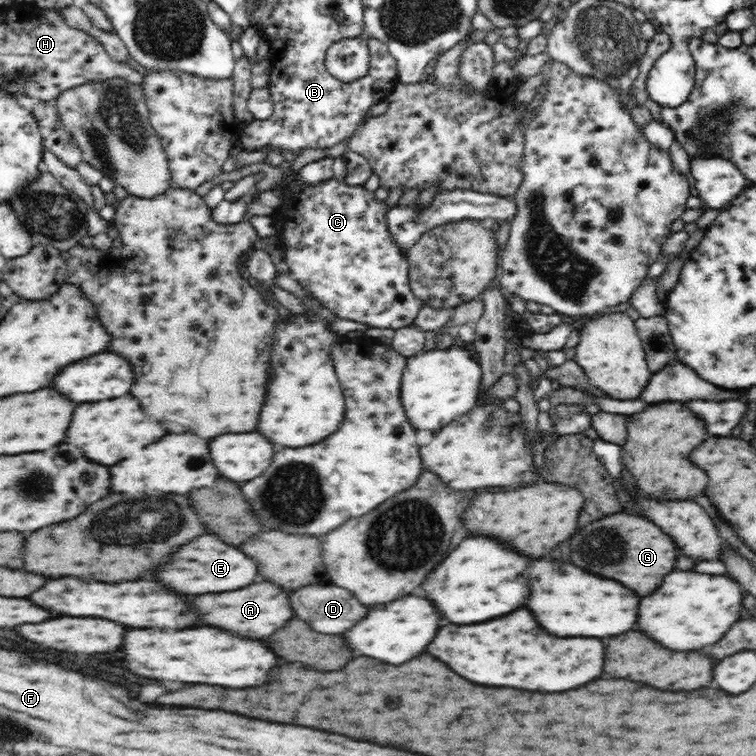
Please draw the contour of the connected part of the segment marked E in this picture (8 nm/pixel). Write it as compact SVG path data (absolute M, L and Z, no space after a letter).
M206 534L192 544L184 546L176 556L174 564L164 568L158 576L160 582L166 586L182 592L182 594L220 594L220 592L232 592L236 588L246 588L248 584L256 582L256 560L248 558L240 548L234 548L230 544L224 544L218 536Z

